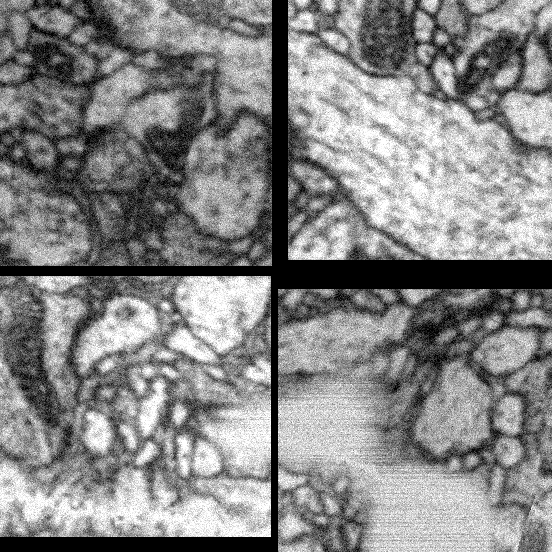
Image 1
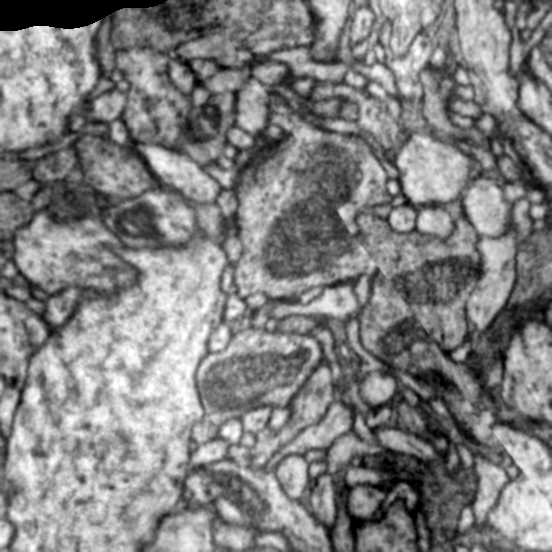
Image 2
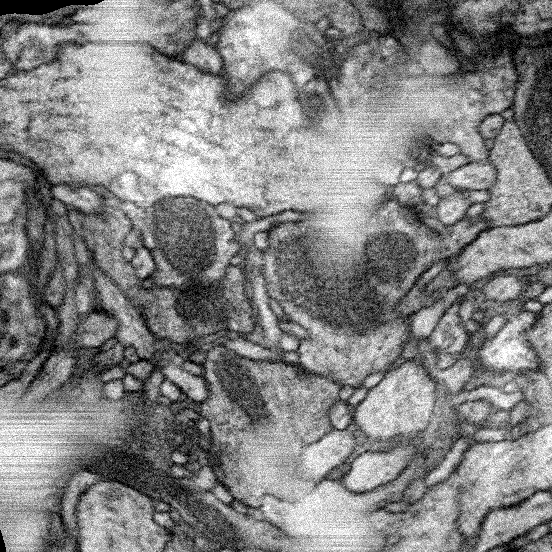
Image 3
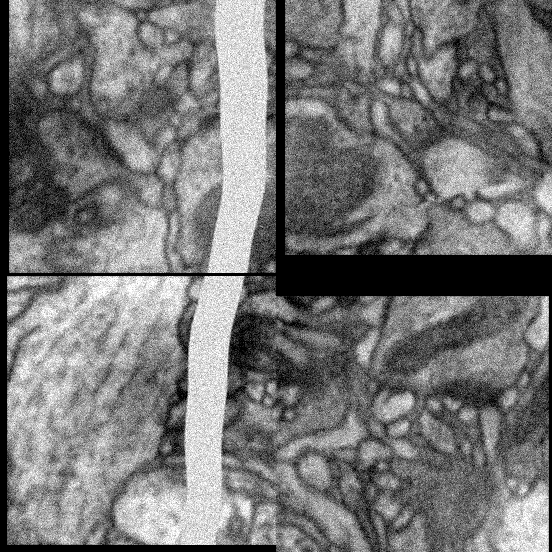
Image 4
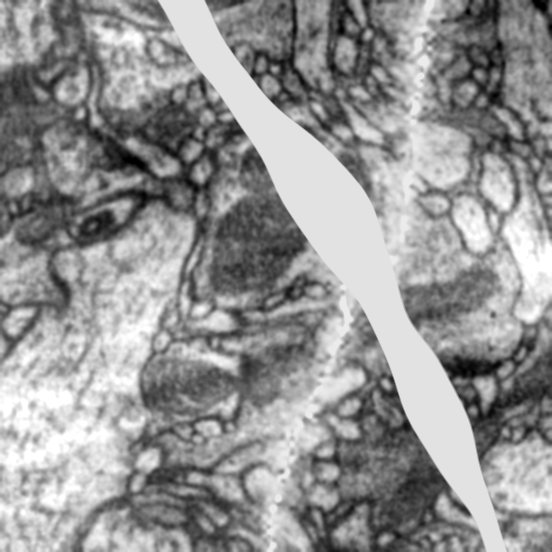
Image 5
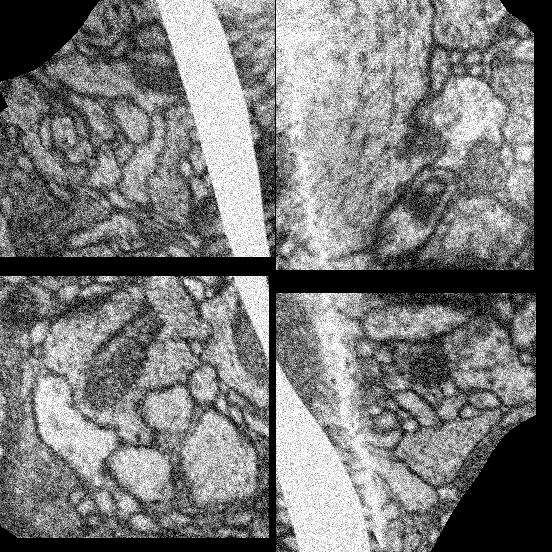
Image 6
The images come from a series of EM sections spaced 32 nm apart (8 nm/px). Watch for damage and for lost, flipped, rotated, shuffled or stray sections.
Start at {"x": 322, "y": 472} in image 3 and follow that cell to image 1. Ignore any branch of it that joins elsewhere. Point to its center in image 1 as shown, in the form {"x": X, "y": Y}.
{"x": 509, "y": 417}

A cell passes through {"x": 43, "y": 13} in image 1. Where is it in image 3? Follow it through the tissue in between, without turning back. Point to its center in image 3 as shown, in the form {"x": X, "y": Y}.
{"x": 479, "y": 175}

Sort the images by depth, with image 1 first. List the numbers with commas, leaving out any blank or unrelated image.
1, 2, 6, 4, 5, 3

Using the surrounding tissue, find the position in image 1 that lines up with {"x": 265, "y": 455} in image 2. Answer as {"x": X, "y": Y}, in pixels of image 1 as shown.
{"x": 459, "y": 24}

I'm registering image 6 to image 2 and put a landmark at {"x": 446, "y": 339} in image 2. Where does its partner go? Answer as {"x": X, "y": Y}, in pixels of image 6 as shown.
{"x": 57, "y": 335}

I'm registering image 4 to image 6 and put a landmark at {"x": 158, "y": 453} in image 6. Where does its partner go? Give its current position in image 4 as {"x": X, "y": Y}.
{"x": 540, "y": 200}

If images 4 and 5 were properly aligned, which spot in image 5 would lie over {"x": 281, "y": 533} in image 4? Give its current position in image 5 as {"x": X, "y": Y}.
{"x": 230, "y": 545}

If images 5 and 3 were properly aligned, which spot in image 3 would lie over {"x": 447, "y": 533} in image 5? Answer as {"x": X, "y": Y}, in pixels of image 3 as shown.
{"x": 60, "y": 483}

